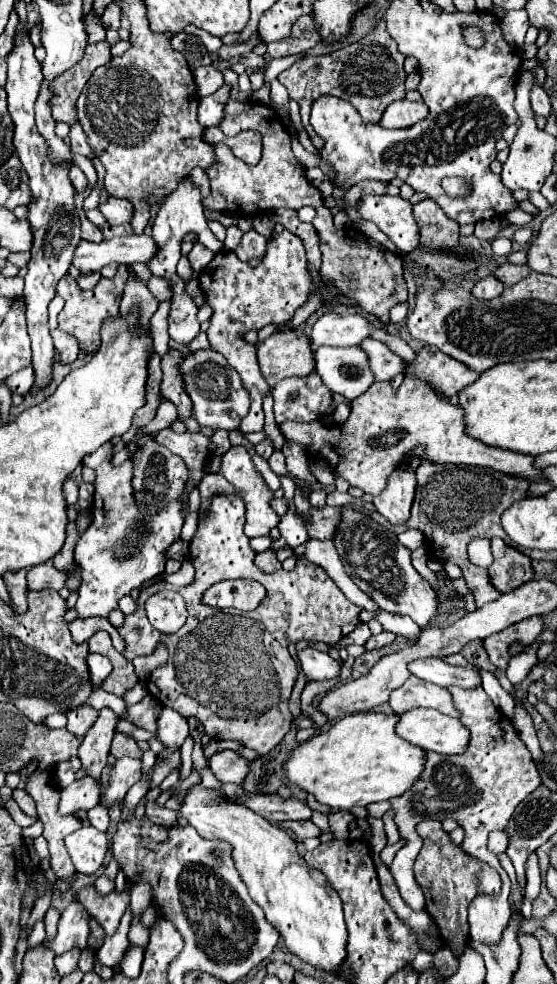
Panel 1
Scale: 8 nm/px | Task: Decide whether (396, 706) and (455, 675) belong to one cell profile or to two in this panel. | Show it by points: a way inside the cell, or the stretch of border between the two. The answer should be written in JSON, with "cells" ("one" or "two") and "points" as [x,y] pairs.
{"cells":"two","points":[[409,674],[415,675],[417,676],[417,678],[420,678],[421,680],[426,680],[428,683],[433,683],[437,686],[448,688]]}

